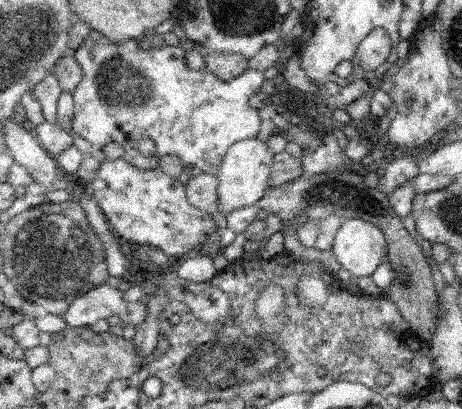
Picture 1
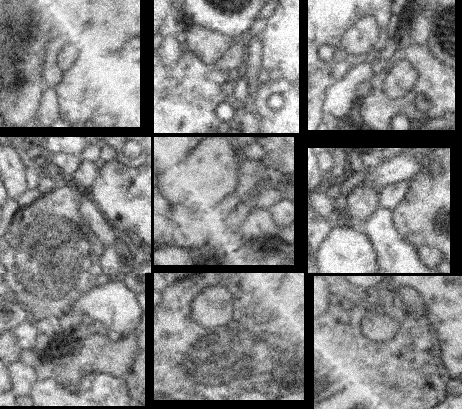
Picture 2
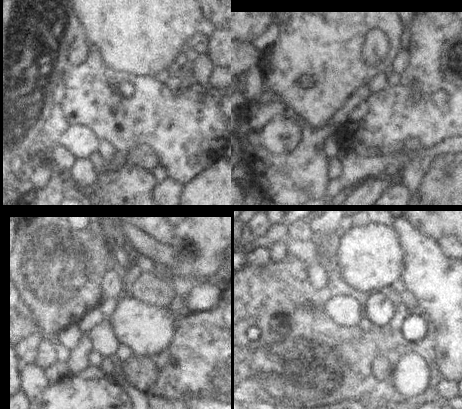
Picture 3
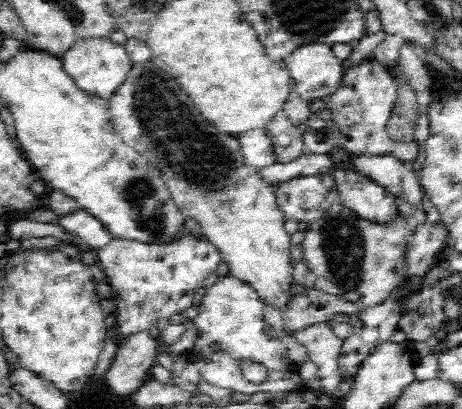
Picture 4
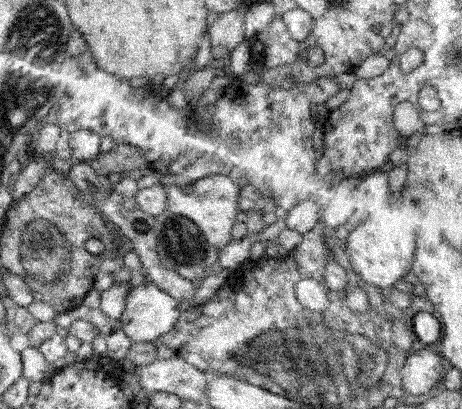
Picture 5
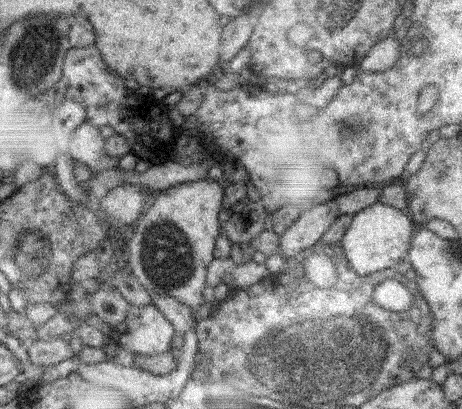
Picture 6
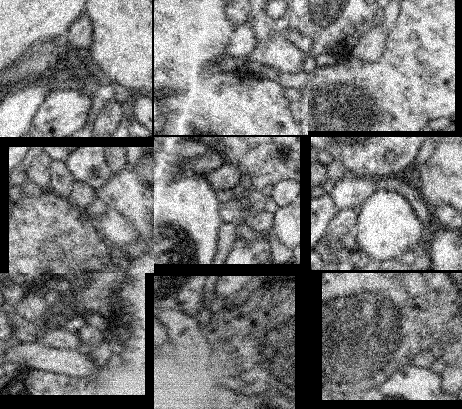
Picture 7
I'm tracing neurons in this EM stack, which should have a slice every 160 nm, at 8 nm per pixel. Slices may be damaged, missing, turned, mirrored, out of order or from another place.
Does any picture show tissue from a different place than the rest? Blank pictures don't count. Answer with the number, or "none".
4

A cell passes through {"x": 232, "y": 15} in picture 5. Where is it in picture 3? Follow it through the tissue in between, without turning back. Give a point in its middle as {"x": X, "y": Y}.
{"x": 227, "y": 48}

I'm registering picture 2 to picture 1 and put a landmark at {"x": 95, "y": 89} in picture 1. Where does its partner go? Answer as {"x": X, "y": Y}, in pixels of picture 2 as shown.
{"x": 91, "y": 80}

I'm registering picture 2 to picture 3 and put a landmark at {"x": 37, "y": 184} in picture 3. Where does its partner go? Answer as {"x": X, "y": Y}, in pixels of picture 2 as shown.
{"x": 35, "y": 187}

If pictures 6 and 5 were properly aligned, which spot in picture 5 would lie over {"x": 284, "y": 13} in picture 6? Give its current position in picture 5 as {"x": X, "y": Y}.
{"x": 284, "y": 0}

